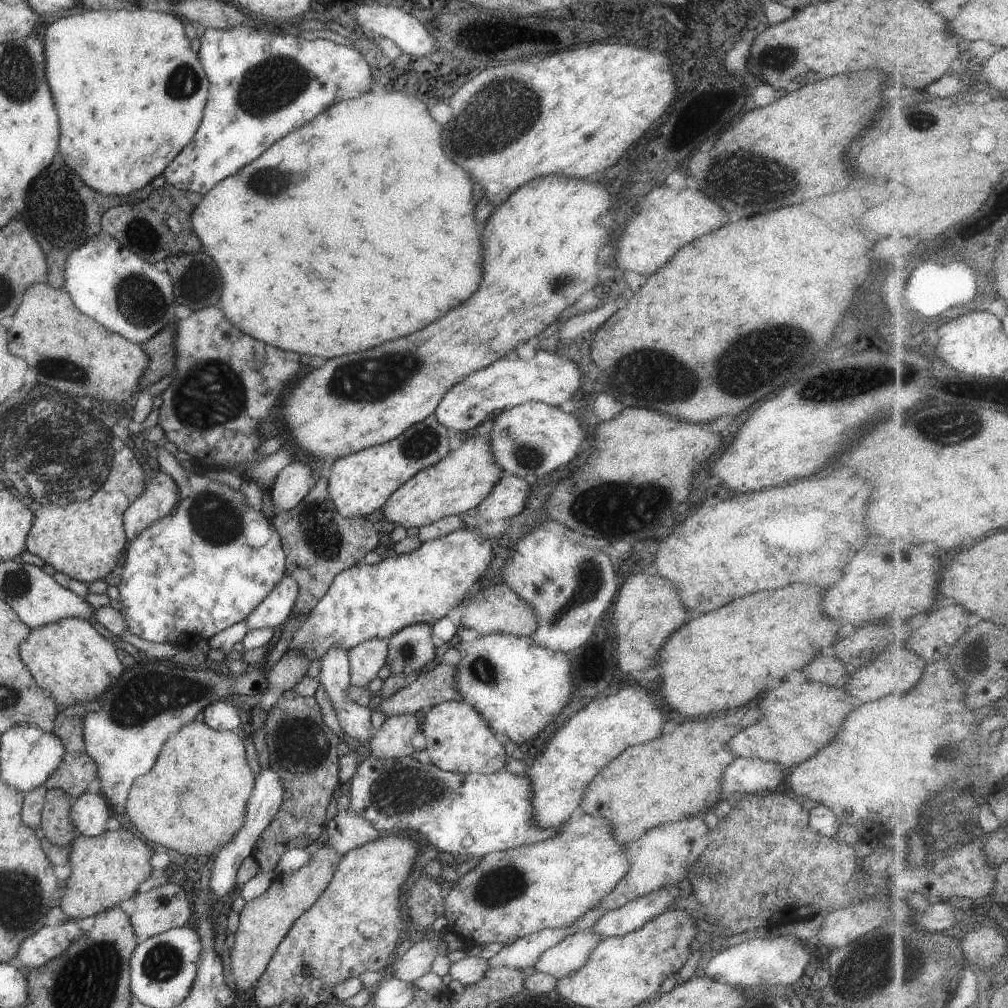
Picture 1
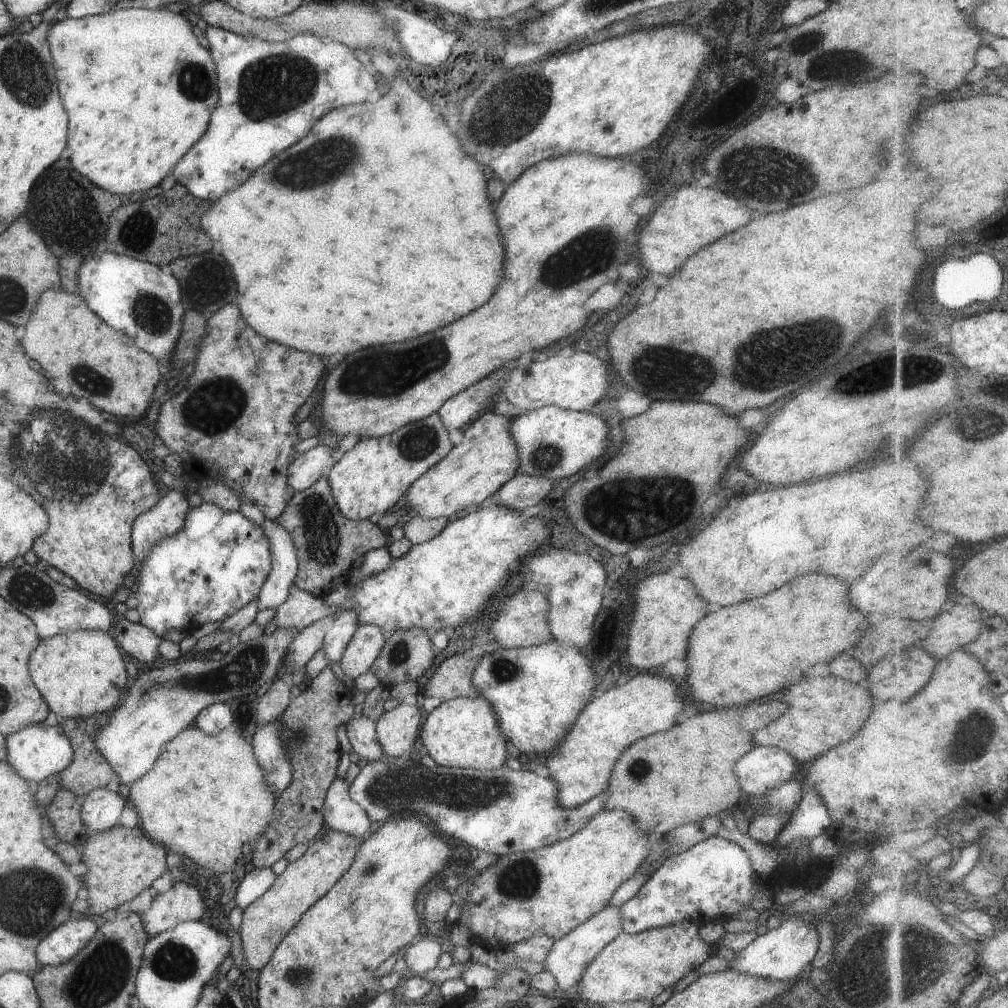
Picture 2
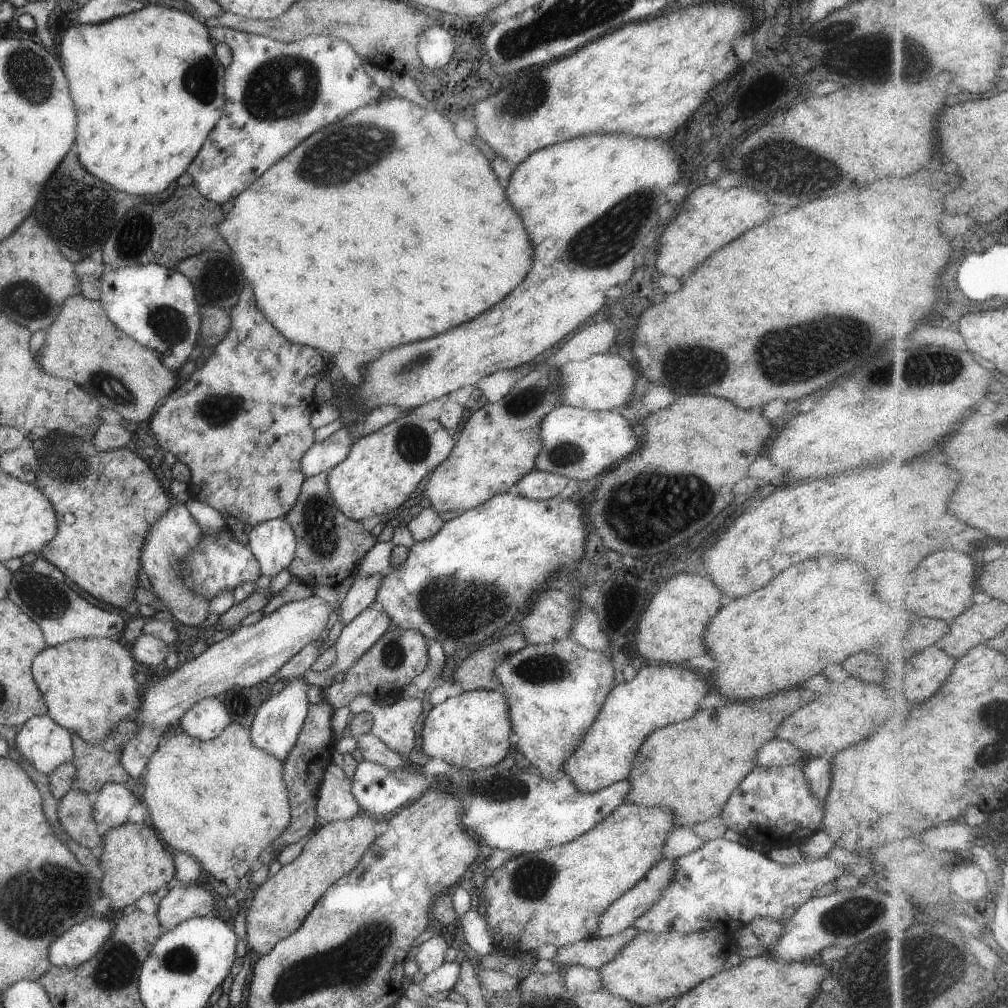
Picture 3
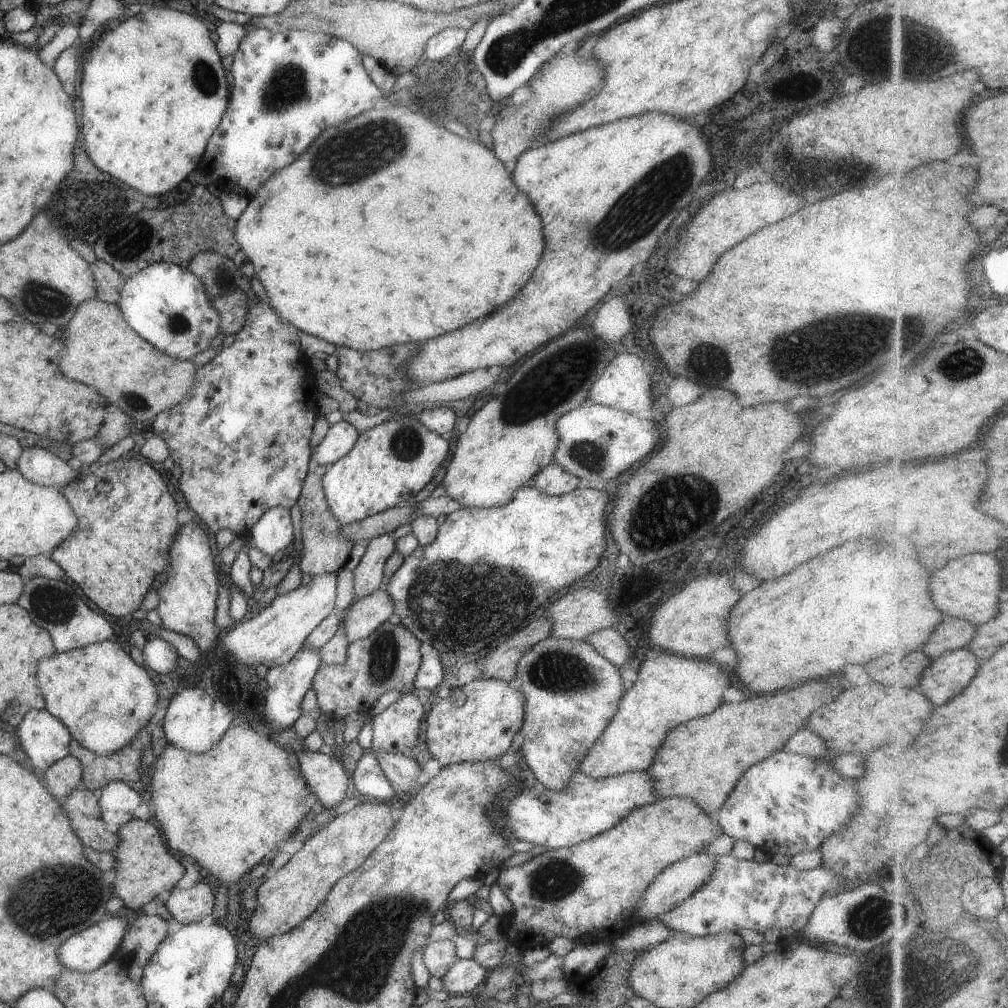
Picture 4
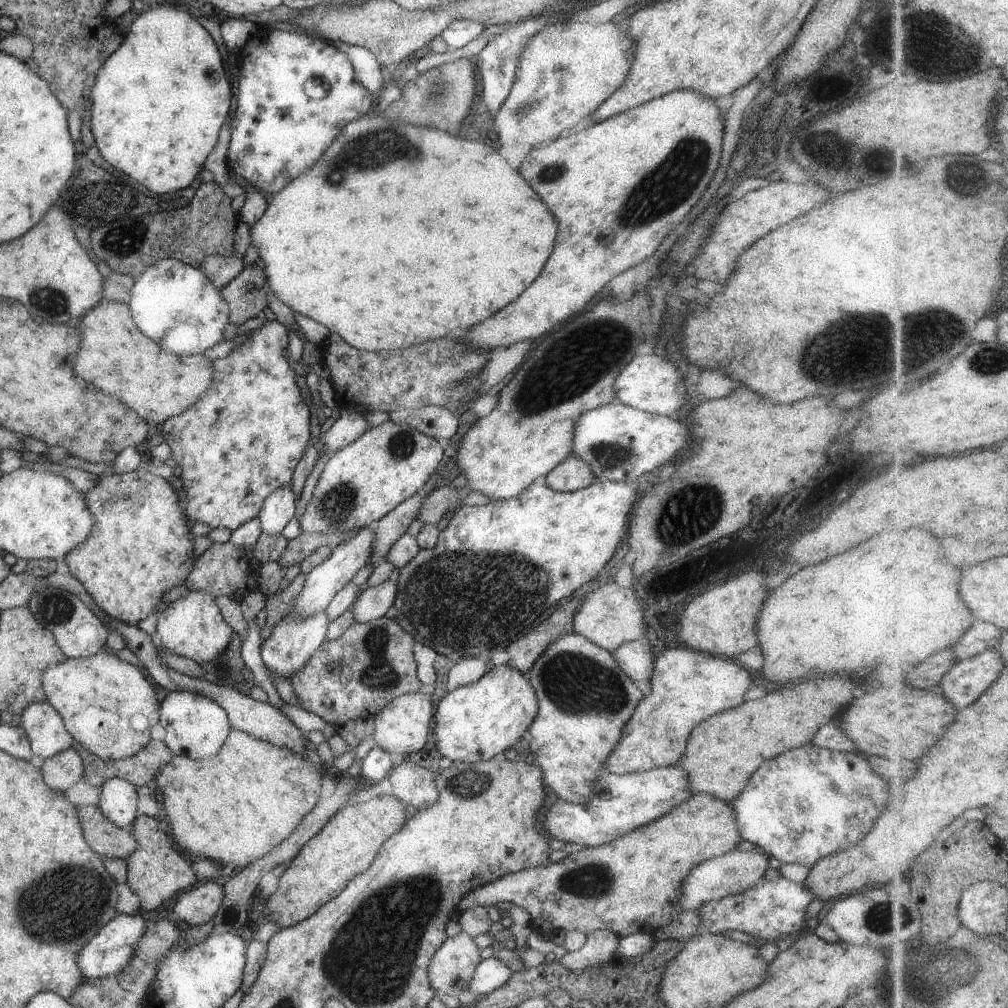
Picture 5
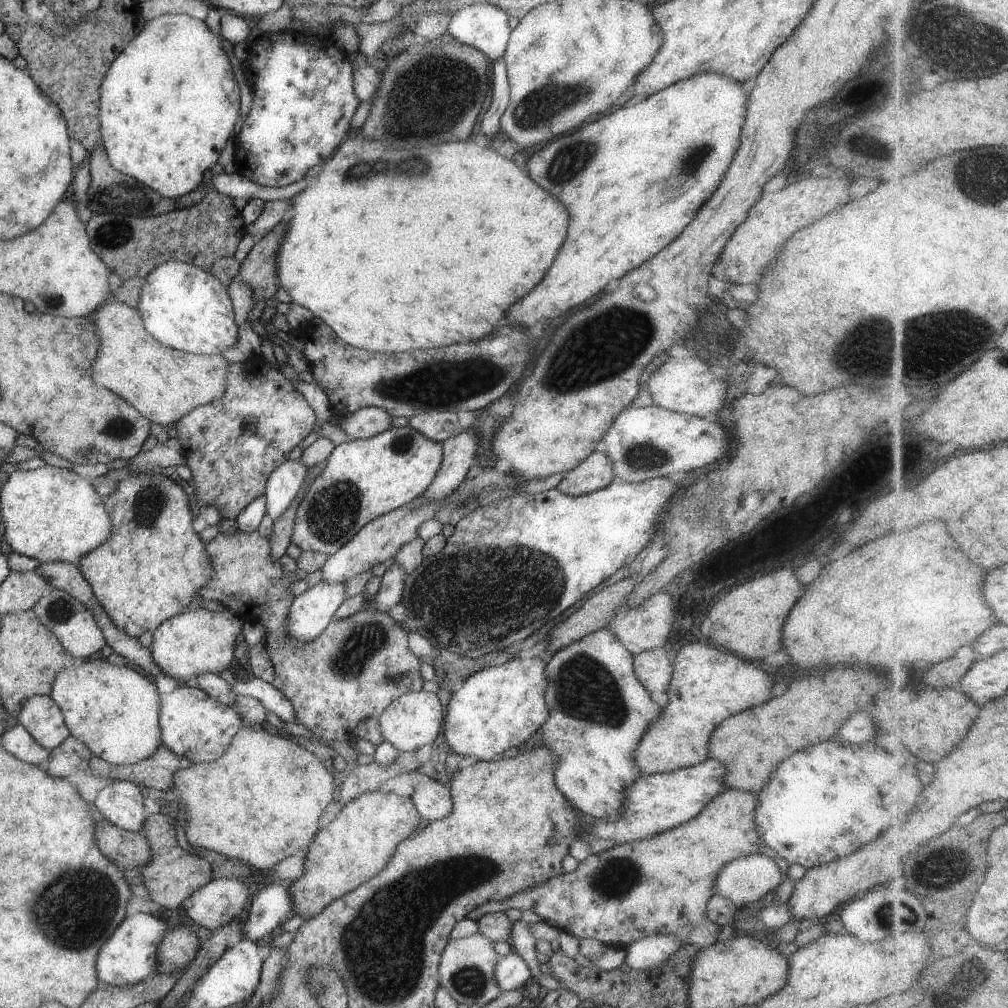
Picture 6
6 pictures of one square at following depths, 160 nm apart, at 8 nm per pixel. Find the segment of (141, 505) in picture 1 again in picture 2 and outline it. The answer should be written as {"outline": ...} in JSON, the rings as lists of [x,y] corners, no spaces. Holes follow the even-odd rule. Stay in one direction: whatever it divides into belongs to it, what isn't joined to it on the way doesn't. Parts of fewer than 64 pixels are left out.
{"outline":[[[167,490],[165,496],[159,496],[159,499],[151,508],[145,510],[145,512],[141,512],[141,514],[133,520],[130,540],[132,556],[136,563],[141,562],[143,556],[147,554],[147,550],[149,550],[153,544],[157,544],[163,536],[169,536],[169,534],[173,534],[173,532],[177,532],[177,530],[181,528],[183,518],[185,518],[185,512],[187,512],[188,509],[187,498],[183,493],[177,492],[177,490]]]}

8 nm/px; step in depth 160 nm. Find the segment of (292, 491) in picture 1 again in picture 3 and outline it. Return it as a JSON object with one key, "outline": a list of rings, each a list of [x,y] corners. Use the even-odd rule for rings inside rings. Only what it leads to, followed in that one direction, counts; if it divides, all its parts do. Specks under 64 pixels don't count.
{"outline":[[[340,427],[324,440],[314,442],[300,460],[300,469],[305,478],[324,472],[327,474],[347,455],[354,439],[346,427]]]}

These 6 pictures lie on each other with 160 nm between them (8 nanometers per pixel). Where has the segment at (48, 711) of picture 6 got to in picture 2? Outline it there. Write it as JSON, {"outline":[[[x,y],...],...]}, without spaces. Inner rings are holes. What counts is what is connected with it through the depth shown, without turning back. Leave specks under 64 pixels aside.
{"outline":[[[51,719],[43,724],[39,723],[35,726],[19,729],[15,733],[7,735],[4,740],[7,764],[15,770],[17,776],[21,776],[32,787],[43,778],[58,774],[61,770],[64,770],[72,760],[69,740],[61,732],[57,720]]]}

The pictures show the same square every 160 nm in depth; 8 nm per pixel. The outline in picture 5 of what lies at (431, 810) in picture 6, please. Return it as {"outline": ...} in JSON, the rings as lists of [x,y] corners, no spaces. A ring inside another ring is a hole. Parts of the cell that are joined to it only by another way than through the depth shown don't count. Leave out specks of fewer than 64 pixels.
{"outline":[[[396,758],[386,777],[391,785],[391,794],[405,805],[411,804],[421,810],[429,808],[436,801],[435,776],[426,768],[412,762],[402,763]]]}

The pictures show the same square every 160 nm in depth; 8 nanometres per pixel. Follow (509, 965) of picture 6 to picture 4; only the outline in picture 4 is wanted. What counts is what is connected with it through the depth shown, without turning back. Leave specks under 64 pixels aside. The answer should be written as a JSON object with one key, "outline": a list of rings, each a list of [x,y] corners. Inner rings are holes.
{"outline":[[[459,959],[447,969],[441,984],[450,995],[462,995],[482,983],[488,972],[473,959]]]}

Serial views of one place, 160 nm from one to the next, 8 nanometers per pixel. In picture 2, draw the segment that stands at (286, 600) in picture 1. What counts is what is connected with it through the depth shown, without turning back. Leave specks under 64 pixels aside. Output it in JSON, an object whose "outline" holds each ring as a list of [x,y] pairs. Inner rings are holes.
{"outline":[[[271,520],[261,522],[263,534],[269,540],[271,548],[271,570],[267,574],[265,584],[259,590],[257,606],[259,610],[274,609],[287,598],[289,586],[293,584],[293,578],[297,574],[296,550],[293,542],[289,540],[287,532],[279,528]]]}

